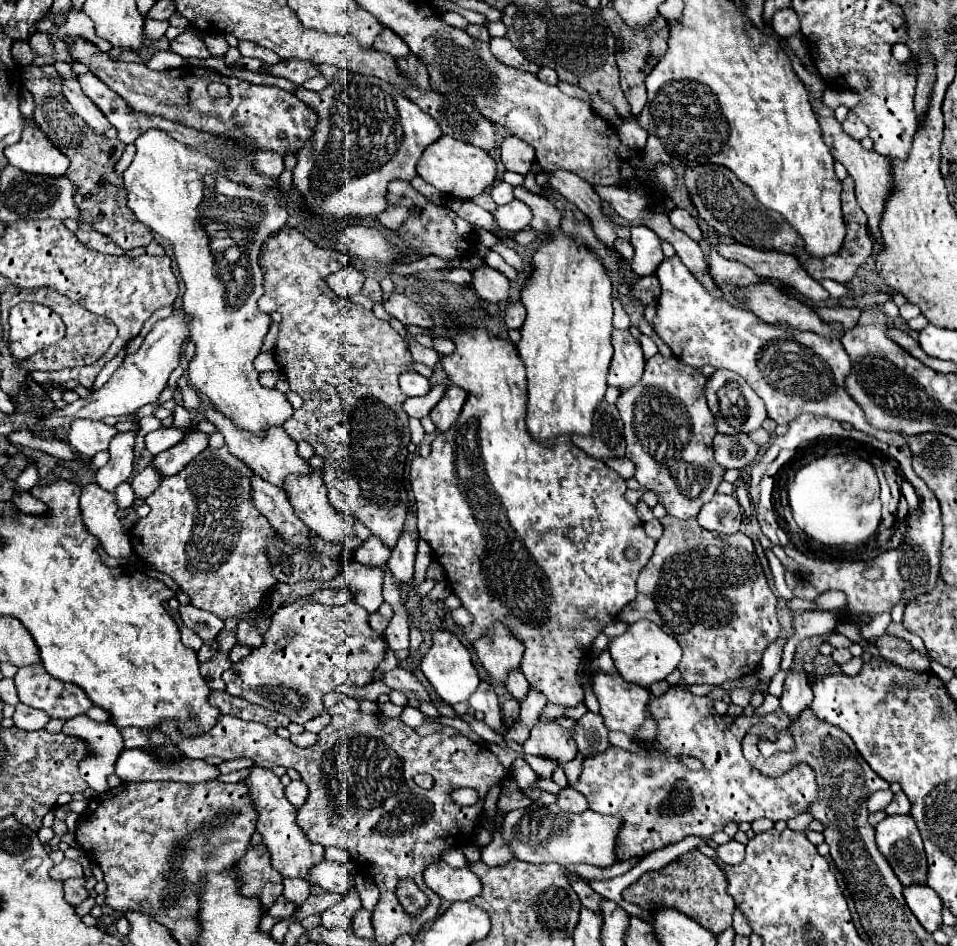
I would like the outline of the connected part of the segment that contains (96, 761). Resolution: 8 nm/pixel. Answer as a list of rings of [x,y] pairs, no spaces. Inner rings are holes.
[[[80,714],[66,720],[62,732],[84,738],[92,746],[94,758],[88,758],[84,764],[80,764],[80,776],[94,790],[94,796],[108,792],[106,778],[114,774],[114,764],[124,750],[120,730],[112,722],[100,724],[90,720],[86,714]]]

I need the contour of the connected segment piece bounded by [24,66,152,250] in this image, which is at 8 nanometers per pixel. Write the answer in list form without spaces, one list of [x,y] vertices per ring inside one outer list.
[[[28,66],[24,72],[26,88],[32,92],[36,110],[34,122],[46,134],[46,138],[58,146],[70,158],[70,168],[66,178],[76,186],[74,204],[80,210],[80,220],[88,222],[94,230],[108,234],[122,250],[144,248],[152,242],[150,230],[132,214],[126,206],[126,190],[122,178],[114,174],[114,164],[122,156],[126,144],[120,140],[110,140],[106,136],[94,136],[88,126],[84,126],[82,118],[78,118],[62,94],[62,76],[54,66]]]

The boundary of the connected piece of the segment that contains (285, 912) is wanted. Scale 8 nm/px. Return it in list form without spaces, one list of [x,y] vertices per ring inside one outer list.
[[[282,895],[270,908],[268,914],[274,918],[284,919],[290,917],[295,909],[296,906]]]

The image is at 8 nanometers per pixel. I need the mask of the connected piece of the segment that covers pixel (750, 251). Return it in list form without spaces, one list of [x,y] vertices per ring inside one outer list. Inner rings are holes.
[[[718,244],[718,252],[724,258],[744,262],[750,266],[756,274],[760,274],[764,280],[780,280],[782,284],[788,284],[798,294],[812,302],[824,302],[830,298],[830,294],[822,288],[820,282],[810,278],[808,272],[800,266],[800,262],[792,254],[782,252],[762,252],[744,244]]]

